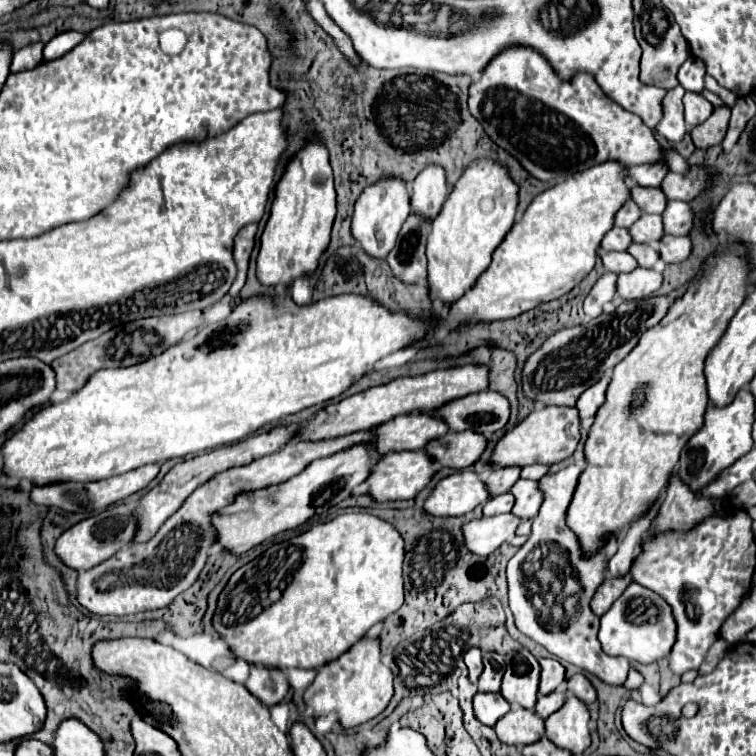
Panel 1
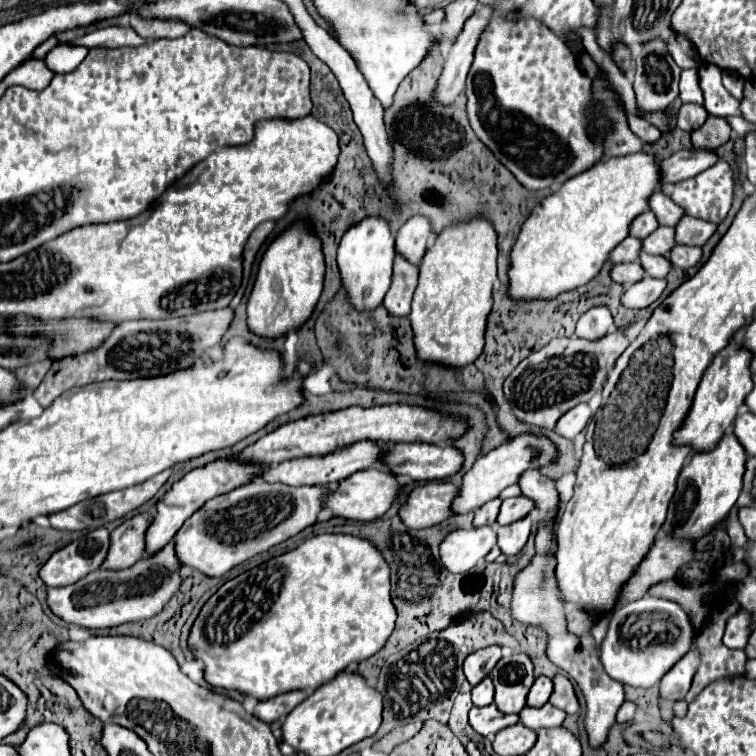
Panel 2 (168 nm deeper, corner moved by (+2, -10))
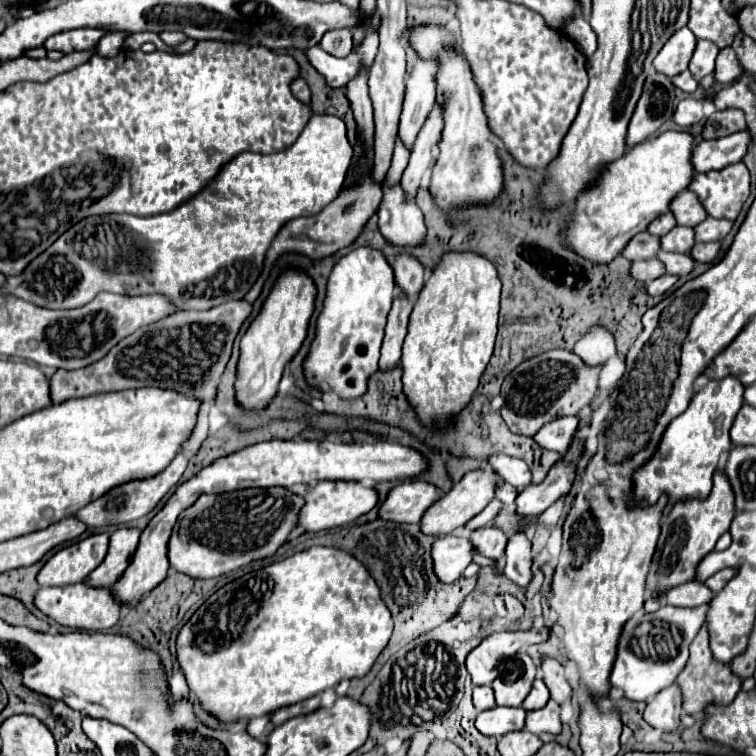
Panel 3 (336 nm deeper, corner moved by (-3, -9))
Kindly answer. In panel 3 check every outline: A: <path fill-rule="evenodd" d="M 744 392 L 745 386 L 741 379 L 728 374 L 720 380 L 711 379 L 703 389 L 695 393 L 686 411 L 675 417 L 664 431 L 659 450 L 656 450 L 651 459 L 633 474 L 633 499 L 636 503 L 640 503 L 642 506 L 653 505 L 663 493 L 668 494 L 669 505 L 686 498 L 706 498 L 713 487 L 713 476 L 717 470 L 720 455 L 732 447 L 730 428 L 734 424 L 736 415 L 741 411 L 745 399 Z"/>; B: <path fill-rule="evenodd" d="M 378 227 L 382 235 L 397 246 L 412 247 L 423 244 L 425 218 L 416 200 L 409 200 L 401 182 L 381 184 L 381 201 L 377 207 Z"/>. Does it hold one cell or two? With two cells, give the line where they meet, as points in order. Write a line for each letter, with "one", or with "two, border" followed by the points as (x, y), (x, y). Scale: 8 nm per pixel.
A: one
B: one

